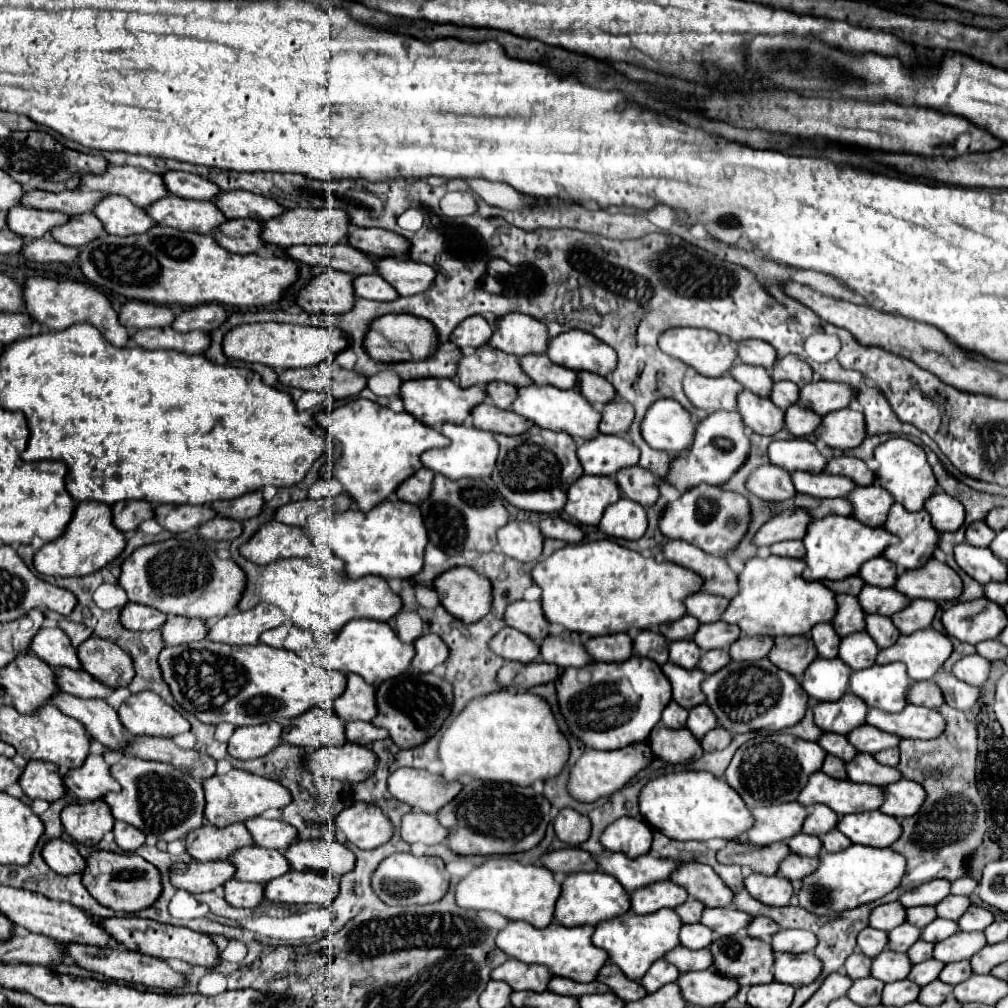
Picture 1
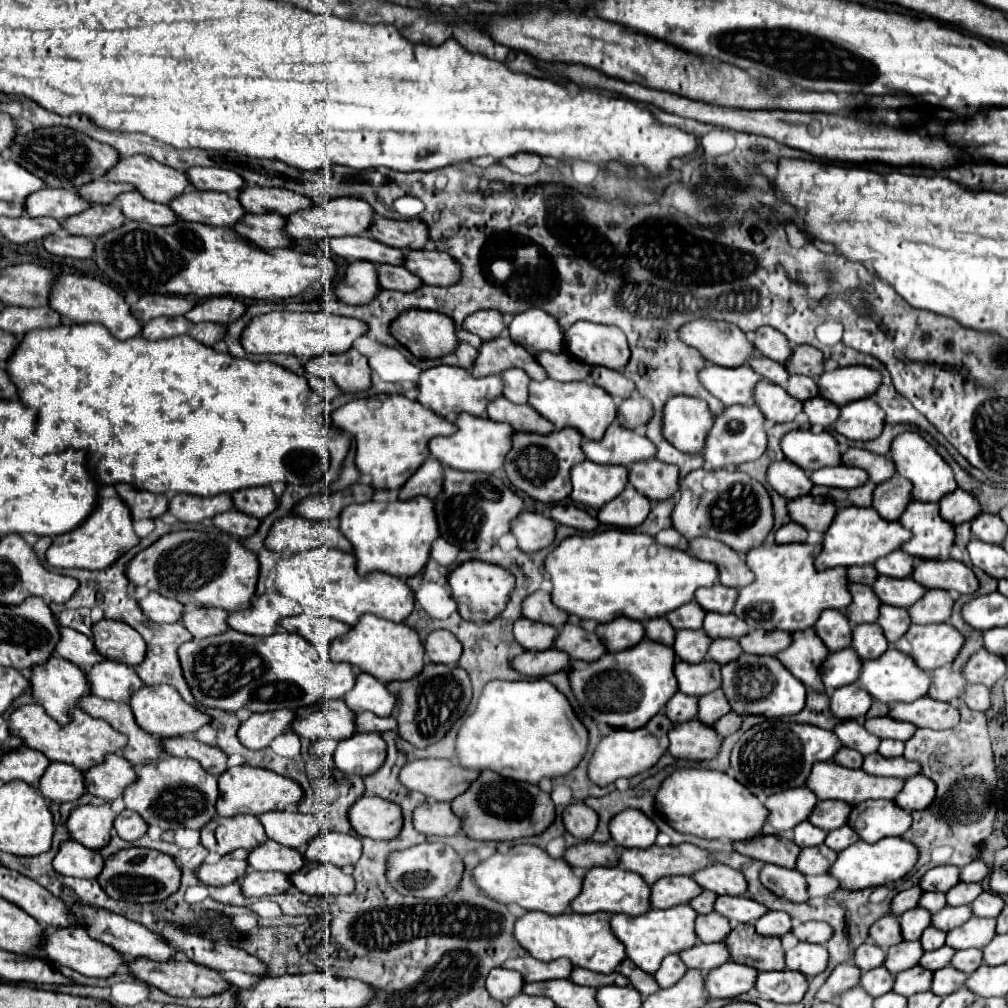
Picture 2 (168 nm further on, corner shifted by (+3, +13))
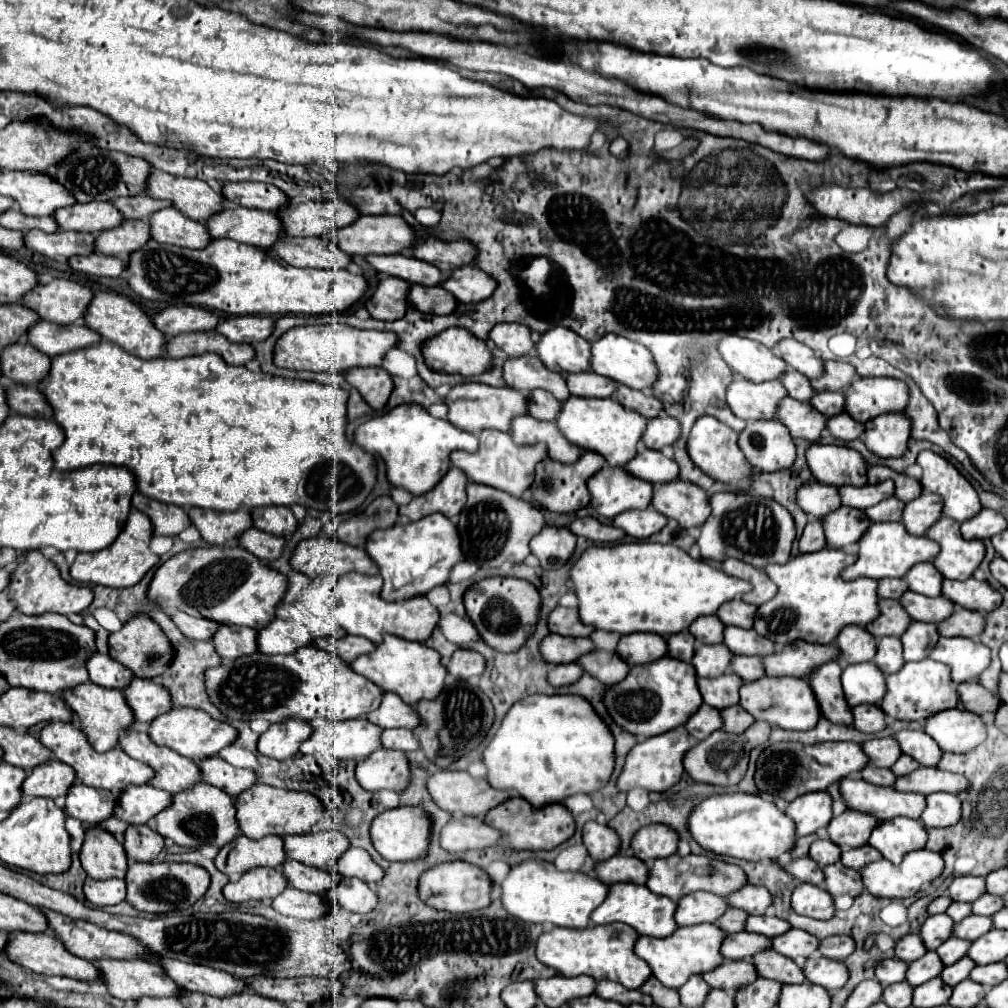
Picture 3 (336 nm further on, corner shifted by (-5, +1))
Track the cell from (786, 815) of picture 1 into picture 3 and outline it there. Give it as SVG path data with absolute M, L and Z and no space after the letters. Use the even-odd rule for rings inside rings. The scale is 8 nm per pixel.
M809 792L789 802L785 814L795 822L797 836L813 834L831 820L831 796L827 792Z

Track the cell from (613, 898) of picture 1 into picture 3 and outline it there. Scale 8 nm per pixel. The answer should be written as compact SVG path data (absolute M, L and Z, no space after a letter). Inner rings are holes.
M611 884L607 898L601 906L597 906L591 914L591 922L595 924L611 924L611 922L623 922L637 930L641 936L653 936L653 938L665 938L673 934L677 924L673 922L673 912L677 904L665 896L653 894L643 884Z

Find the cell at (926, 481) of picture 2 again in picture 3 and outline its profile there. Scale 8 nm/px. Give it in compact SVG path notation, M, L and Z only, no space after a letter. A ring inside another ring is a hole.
M923 450L917 456L917 464L923 468L919 480L921 488L923 492L933 492L941 496L943 516L949 516L957 522L965 522L983 508L969 480L961 476L949 460L935 452Z

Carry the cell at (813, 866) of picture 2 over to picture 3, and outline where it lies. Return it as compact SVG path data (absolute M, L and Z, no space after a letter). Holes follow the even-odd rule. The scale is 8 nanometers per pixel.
M841 862L825 866L823 874L825 874L823 886L831 896L837 896L837 894L843 894L843 892L849 892L851 896L859 896L863 892L861 874L857 870L843 866Z

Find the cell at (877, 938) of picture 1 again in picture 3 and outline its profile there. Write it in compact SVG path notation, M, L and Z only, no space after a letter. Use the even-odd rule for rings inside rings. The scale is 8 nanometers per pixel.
M907 934L901 940L897 940L897 944L895 944L895 958L903 960L903 962L913 962L913 960L921 958L925 952L927 950L917 934Z

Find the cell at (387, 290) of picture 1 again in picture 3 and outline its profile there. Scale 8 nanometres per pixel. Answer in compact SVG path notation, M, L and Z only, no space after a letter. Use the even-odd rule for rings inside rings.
M409 286L407 298L413 308L425 314L449 314L457 306L457 300L439 286Z

